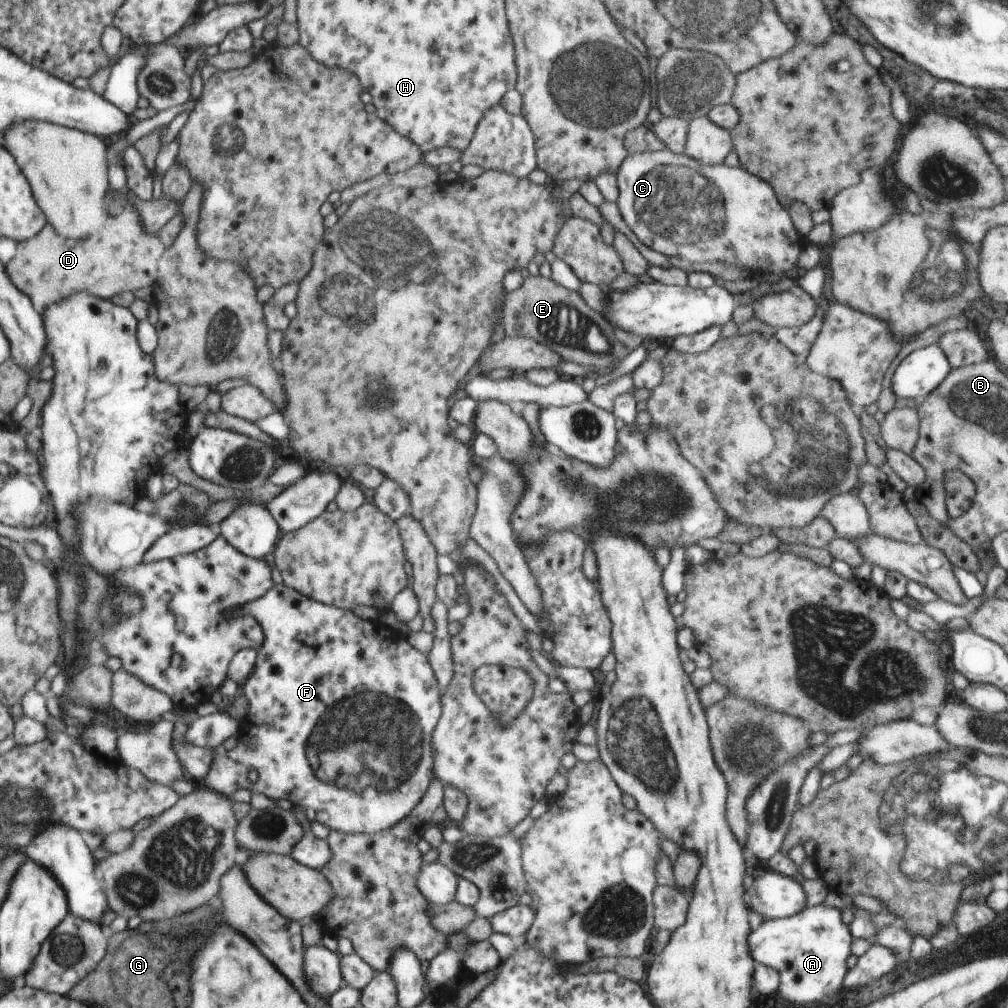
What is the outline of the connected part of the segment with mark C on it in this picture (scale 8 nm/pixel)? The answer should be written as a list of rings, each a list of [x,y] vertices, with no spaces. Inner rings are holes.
[[[663,148],[660,151],[628,154],[614,175],[618,190],[615,204],[619,214],[627,228],[647,248],[666,257],[678,256],[687,263],[721,262],[752,270],[760,274],[762,286],[777,282],[781,274],[797,267],[795,260],[797,254],[801,254],[803,240],[799,240],[795,234],[789,212],[777,199],[775,189],[745,168],[728,167],[723,163],[703,166],[689,156],[678,155]]]

